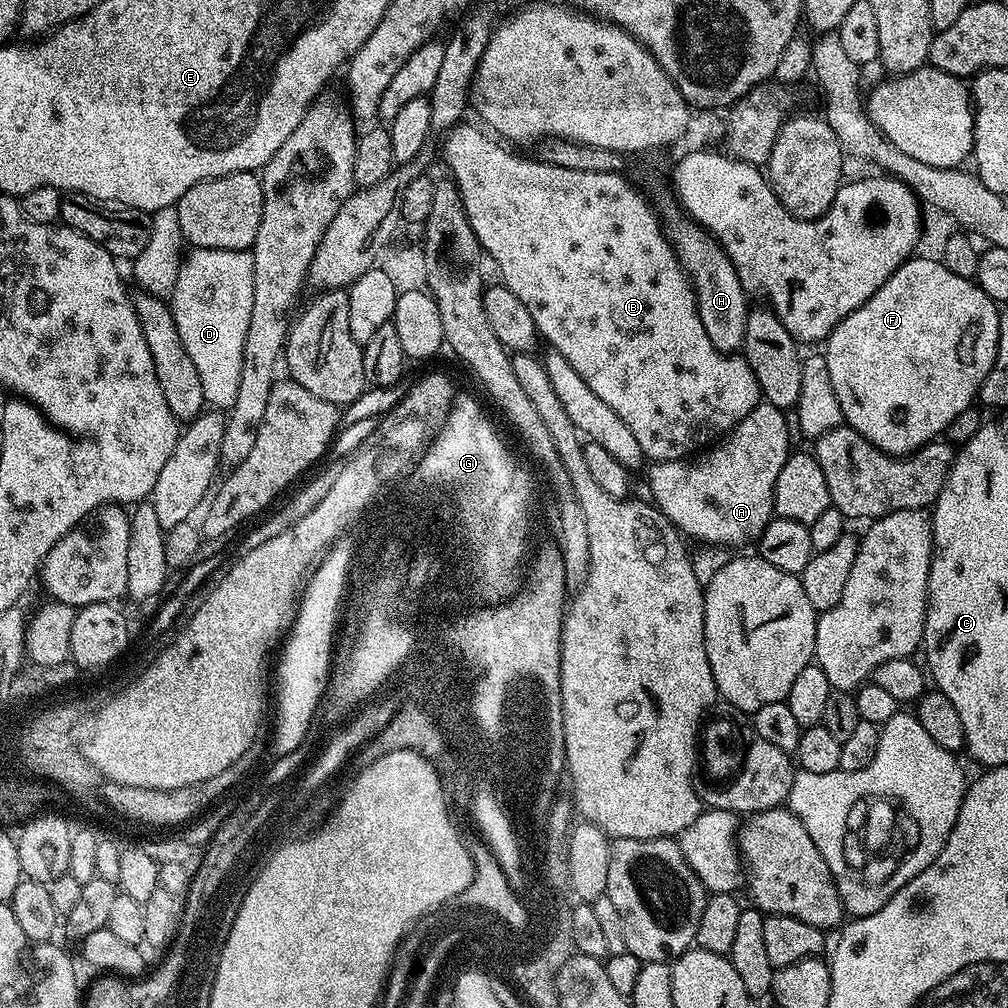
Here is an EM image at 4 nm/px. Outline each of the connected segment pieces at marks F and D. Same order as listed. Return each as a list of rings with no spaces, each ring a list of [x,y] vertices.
[[[909,258],[894,270],[894,274],[882,285],[877,292],[858,310],[854,310],[849,316],[845,316],[840,321],[840,325],[828,335],[826,347],[823,349],[823,356],[829,367],[830,382],[833,383],[834,394],[837,395],[838,405],[841,406],[843,423],[854,429],[862,438],[866,438],[875,448],[882,450],[891,456],[911,456],[923,448],[925,444],[932,443],[933,440],[943,437],[947,428],[958,414],[962,414],[967,408],[973,407],[974,401],[980,395],[980,387],[990,374],[990,370],[996,361],[996,347],[998,346],[998,334],[1000,333],[1000,313],[996,301],[990,299],[975,279],[967,280],[958,278],[958,274],[952,273],[939,259],[916,260]]]
[[[192,248],[185,255],[178,270],[178,282],[170,297],[174,314],[174,326],[178,326],[178,338],[198,370],[202,382],[205,405],[216,410],[230,410],[234,398],[238,398],[238,386],[242,382],[242,346],[246,342],[246,326],[250,326],[250,306],[254,306],[254,258],[251,251],[214,250],[213,248]]]

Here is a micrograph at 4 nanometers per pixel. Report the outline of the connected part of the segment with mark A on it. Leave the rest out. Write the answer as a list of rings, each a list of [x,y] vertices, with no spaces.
[[[761,402],[719,443],[695,458],[653,463],[652,469],[647,469],[651,501],[685,537],[693,536],[703,545],[759,541],[764,527],[774,519],[774,486],[790,455],[788,420],[784,416],[785,409]]]

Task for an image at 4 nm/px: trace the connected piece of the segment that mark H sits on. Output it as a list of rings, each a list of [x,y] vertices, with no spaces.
[[[677,205],[668,207],[660,214],[666,238],[672,246],[680,267],[689,279],[696,296],[700,321],[720,353],[732,354],[743,347],[746,318],[750,311],[747,287],[739,276],[731,255],[724,251],[707,229],[701,227],[692,217],[681,214]]]

